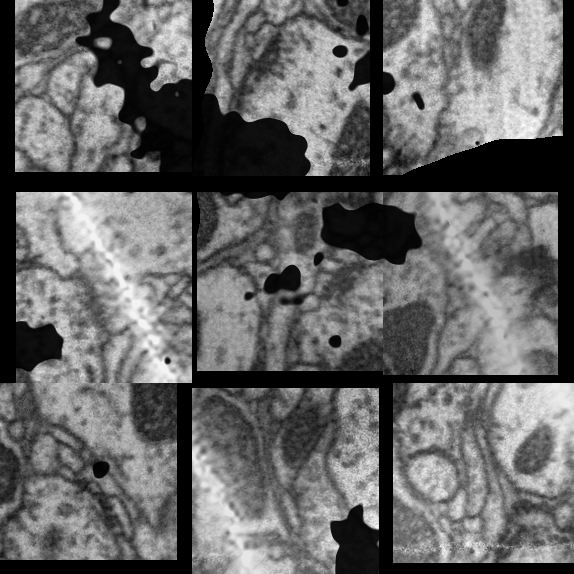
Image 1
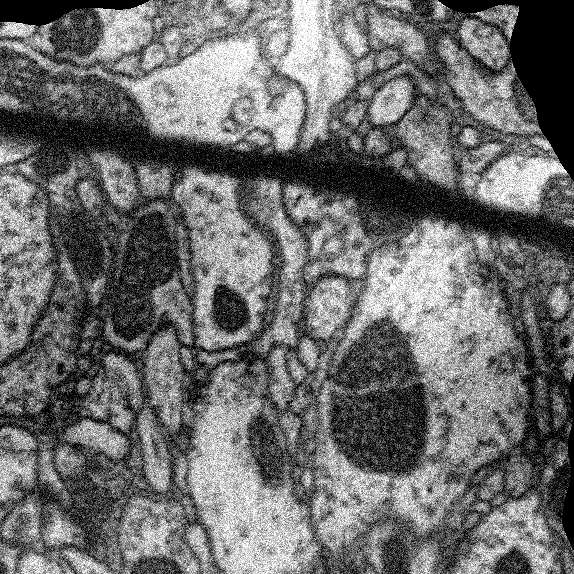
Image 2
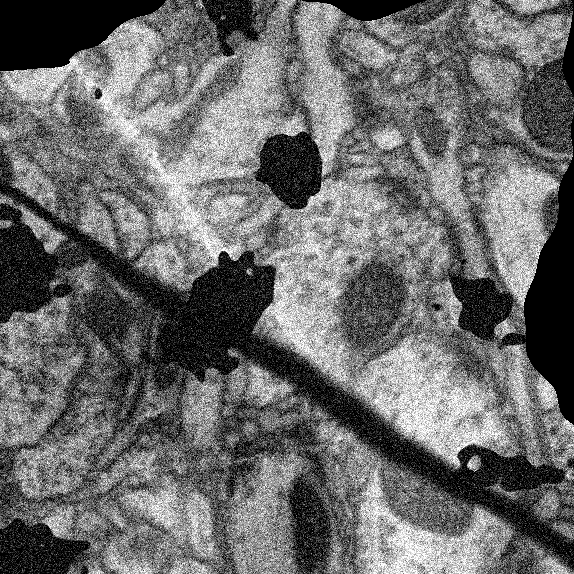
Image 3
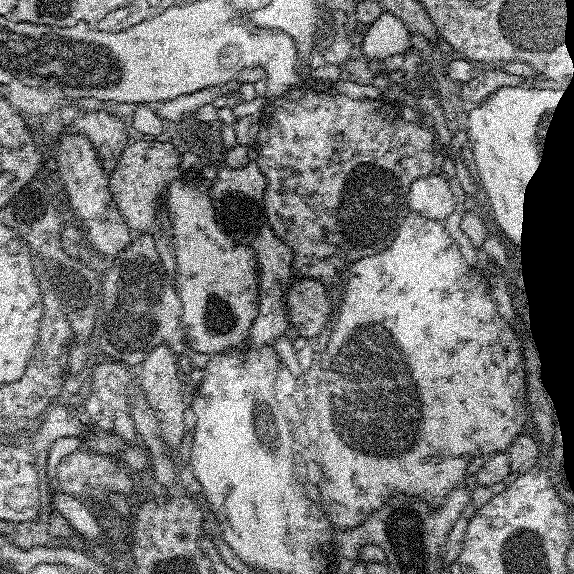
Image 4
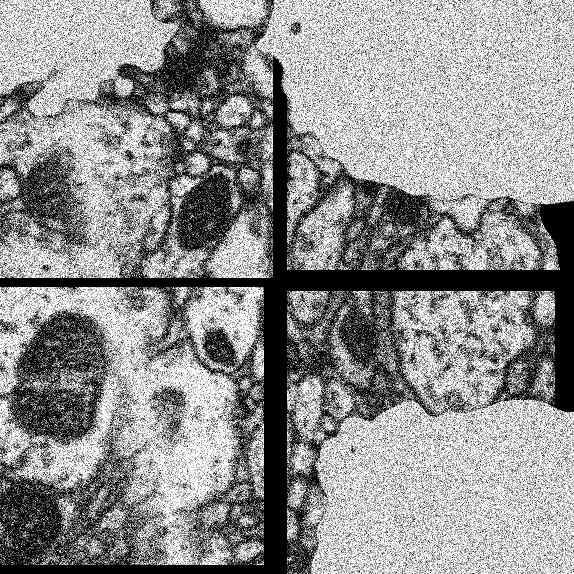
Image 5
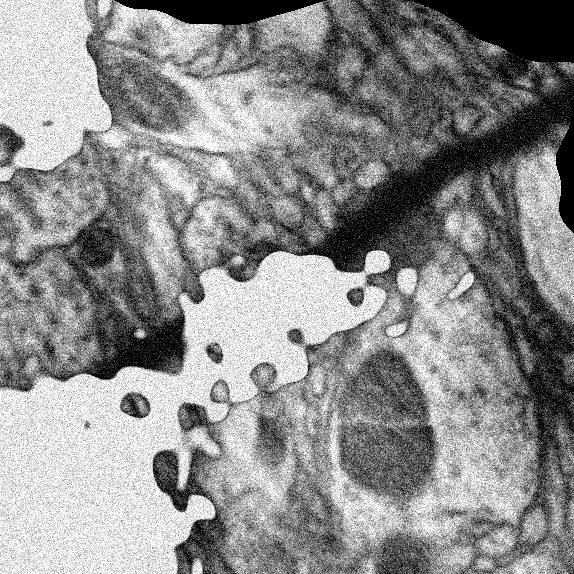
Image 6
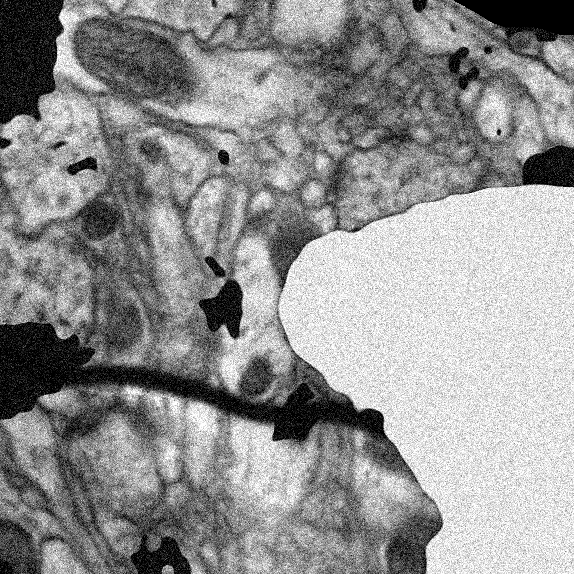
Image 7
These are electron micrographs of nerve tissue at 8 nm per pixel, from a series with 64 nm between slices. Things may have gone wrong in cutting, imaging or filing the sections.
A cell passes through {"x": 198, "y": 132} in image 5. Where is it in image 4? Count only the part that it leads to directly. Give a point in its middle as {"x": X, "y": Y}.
{"x": 246, "y": 129}

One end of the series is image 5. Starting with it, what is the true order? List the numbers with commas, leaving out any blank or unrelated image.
5, 7, 6, 4, 2, 1, 3

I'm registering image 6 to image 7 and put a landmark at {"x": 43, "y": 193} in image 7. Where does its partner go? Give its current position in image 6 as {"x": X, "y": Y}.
{"x": 37, "y": 218}

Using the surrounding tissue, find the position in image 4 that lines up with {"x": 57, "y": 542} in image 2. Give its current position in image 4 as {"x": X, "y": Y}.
{"x": 67, "y": 550}

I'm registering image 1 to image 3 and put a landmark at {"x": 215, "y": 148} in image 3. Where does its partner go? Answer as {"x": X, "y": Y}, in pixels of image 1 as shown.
{"x": 153, "y": 245}

